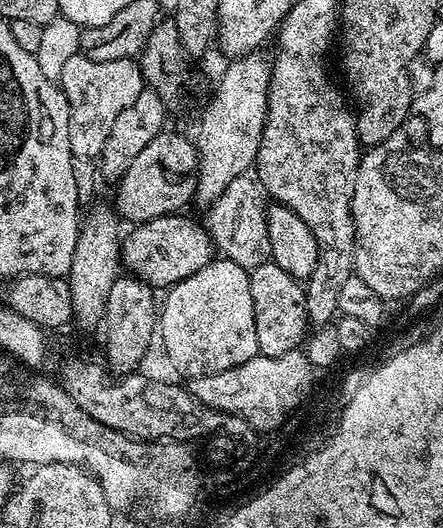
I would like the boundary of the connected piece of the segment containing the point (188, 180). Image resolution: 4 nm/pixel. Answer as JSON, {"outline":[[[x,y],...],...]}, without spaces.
{"outline":[[[165,129],[160,132],[126,169],[118,181],[114,210],[125,224],[145,223],[154,217],[175,215],[185,210],[184,206],[193,202],[196,194],[196,145],[191,138]]]}

